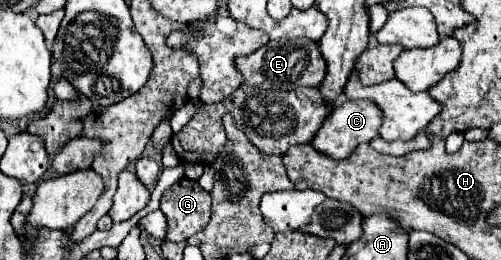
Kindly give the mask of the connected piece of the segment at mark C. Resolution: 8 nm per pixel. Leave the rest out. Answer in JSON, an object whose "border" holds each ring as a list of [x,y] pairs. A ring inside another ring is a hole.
{"border":[[[355,99],[355,101],[345,101],[341,105],[337,105],[331,115],[325,119],[325,123],[321,125],[319,133],[315,135],[315,139],[311,141],[313,147],[333,159],[345,159],[347,155],[351,155],[351,151],[359,145],[359,143],[367,143],[373,137],[379,135],[379,127],[383,123],[383,115],[381,109],[377,107],[375,101],[371,99]]]}

